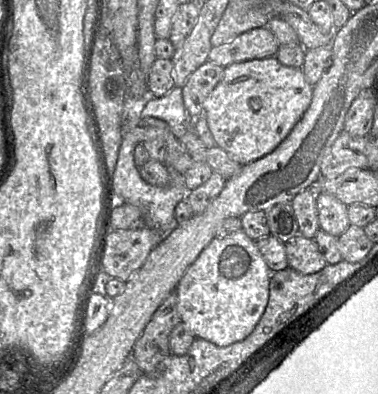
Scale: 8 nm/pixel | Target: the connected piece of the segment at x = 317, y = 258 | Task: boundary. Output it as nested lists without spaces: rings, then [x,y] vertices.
[[[297,235],[285,243],[288,267],[304,274],[314,274],[322,270],[327,262],[314,239]]]

